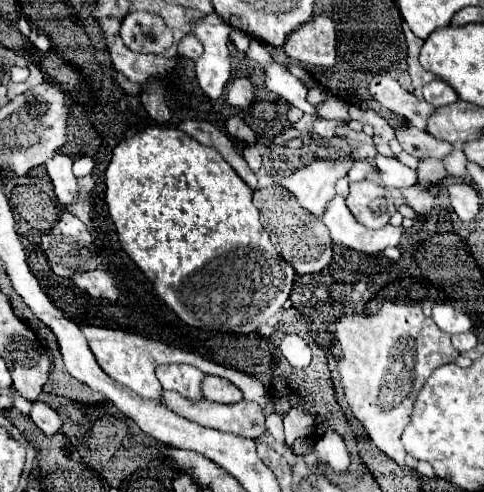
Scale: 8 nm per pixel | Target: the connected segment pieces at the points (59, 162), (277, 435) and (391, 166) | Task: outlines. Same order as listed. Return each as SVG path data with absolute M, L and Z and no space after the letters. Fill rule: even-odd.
M57 152L47 164L47 174L53 180L55 194L63 206L69 206L77 200L77 178L71 172L73 160L61 152Z
M276 413L269 414L266 417L267 432L272 435L277 441L284 443L285 435L283 428L283 419Z
M377 154L375 168L379 170L379 178L385 188L405 188L417 184L417 172L403 166L397 158L387 158Z

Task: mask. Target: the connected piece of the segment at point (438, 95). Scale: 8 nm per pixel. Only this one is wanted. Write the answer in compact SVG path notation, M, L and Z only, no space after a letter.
M433 80L429 84L423 86L423 98L433 104L435 108L439 106L447 106L447 104L453 104L459 100L457 92L443 80Z

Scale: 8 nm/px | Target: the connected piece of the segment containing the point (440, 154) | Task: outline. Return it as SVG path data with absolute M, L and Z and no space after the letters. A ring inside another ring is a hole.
M399 126L395 128L395 138L399 140L399 144L403 146L405 152L409 152L415 158L439 158L443 160L453 146L449 142L443 140L435 140L433 136L429 136L427 132L419 130L419 128L411 128L411 126Z

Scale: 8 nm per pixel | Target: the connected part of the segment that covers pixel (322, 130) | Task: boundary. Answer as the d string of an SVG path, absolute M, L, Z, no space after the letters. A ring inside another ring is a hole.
M317 118L315 124L313 124L313 130L315 130L317 134L335 134L335 132L333 132L335 126L337 126L335 120L323 120L323 118Z

